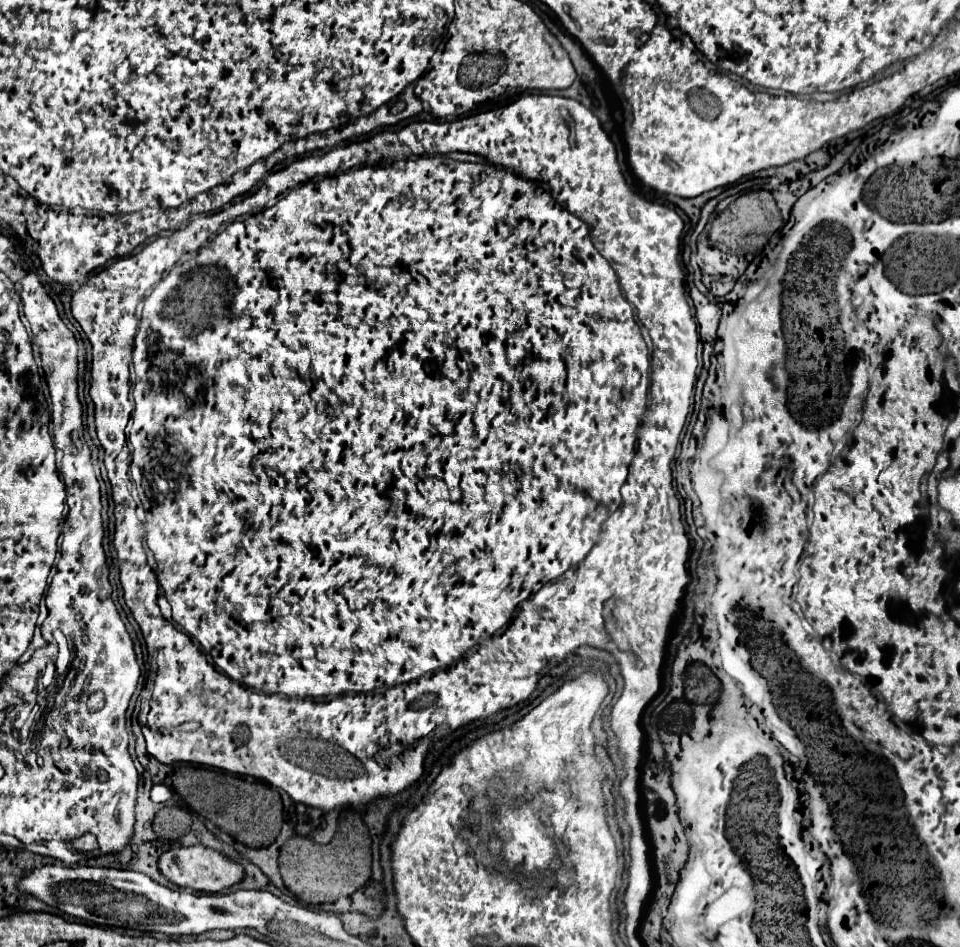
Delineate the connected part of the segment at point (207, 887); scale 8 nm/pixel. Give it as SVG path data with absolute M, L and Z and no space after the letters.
M201 844L189 846L189 848L173 848L165 854L161 854L159 870L173 884L183 886L183 888L193 888L197 892L221 892L221 890L227 890L227 888L239 884L245 878L245 868L239 862L231 860L229 856L225 856L217 850L201 846Z

